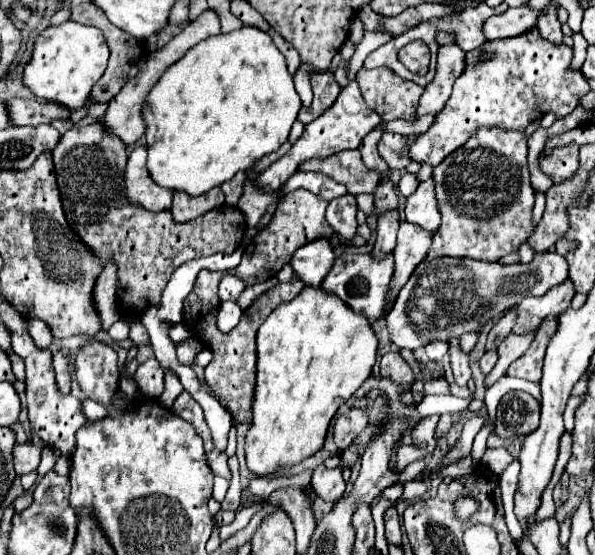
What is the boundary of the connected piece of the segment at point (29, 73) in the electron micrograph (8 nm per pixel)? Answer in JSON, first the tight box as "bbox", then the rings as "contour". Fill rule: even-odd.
{"bbox":[23,21,109,111],"contour":[[[67,21],[41,31],[35,39],[31,61],[25,65],[23,83],[37,95],[49,101],[59,101],[71,111],[79,109],[89,97],[93,85],[101,79],[109,61],[109,47],[97,27],[87,27],[77,21]]]}

